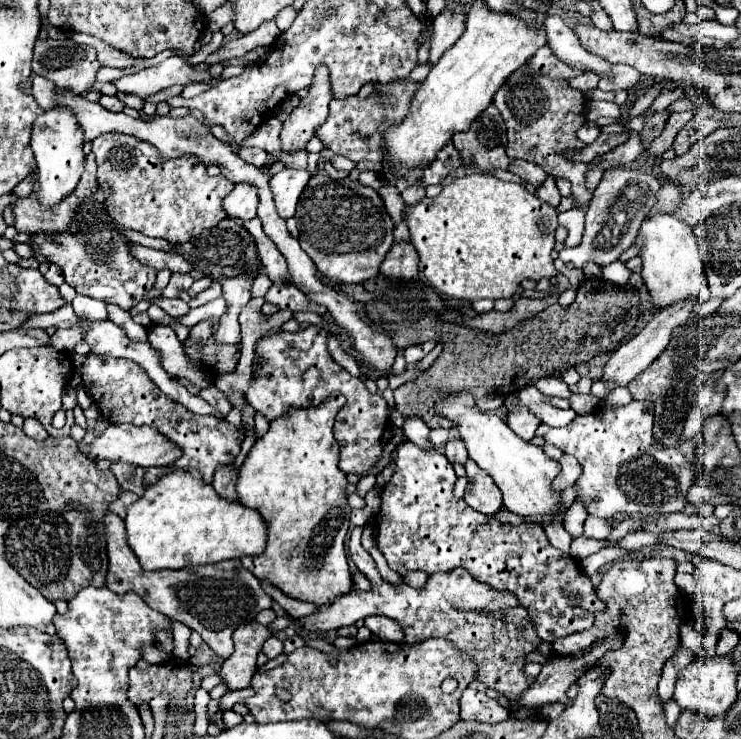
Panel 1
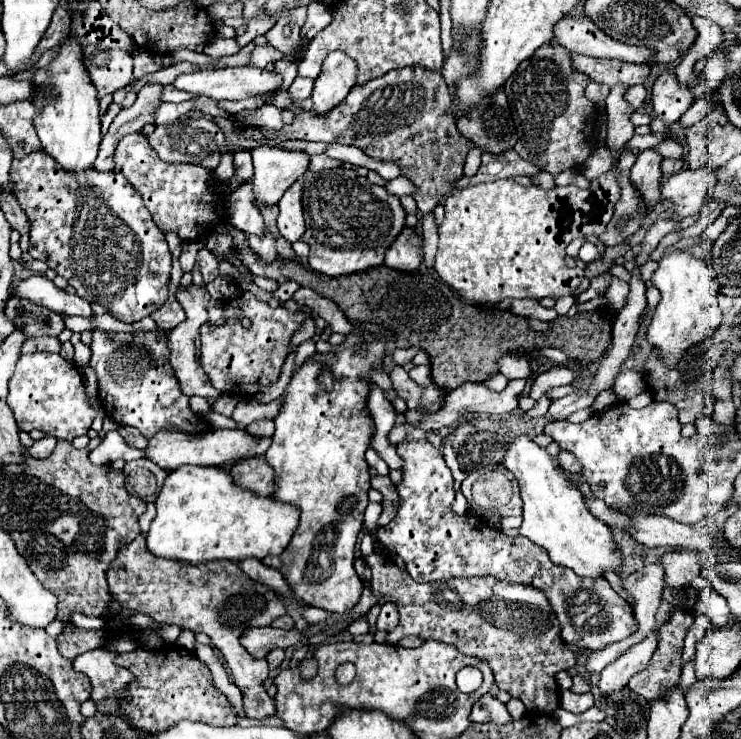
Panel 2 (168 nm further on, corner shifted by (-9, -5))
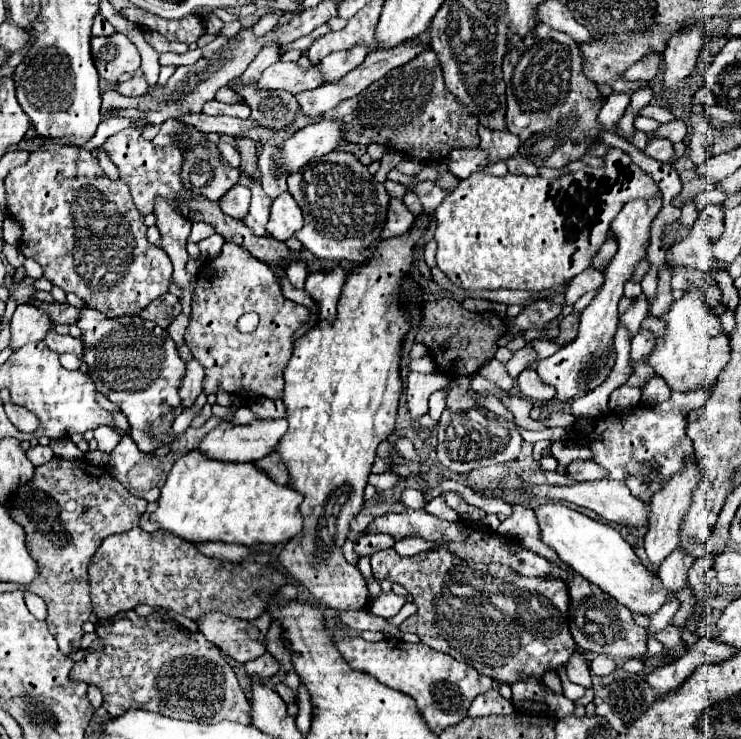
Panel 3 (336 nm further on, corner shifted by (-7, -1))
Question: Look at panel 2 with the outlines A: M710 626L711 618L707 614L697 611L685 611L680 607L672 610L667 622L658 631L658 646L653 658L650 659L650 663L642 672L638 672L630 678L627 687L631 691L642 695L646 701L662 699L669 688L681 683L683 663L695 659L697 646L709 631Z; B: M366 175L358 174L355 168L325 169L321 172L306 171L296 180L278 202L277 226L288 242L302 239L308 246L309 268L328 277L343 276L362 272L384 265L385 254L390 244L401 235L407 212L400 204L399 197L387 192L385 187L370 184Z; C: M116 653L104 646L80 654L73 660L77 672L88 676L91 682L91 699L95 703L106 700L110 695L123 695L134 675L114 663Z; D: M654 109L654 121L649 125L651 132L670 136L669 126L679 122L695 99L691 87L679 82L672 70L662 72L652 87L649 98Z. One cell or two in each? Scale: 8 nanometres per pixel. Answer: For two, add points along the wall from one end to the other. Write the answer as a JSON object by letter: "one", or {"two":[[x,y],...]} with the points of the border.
{"A":{"two":[[692,612],[693,621],[683,639],[683,662]]},"B":{"two":[[301,178],[301,202],[305,224],[301,238]]},"C":"one","D":"one"}

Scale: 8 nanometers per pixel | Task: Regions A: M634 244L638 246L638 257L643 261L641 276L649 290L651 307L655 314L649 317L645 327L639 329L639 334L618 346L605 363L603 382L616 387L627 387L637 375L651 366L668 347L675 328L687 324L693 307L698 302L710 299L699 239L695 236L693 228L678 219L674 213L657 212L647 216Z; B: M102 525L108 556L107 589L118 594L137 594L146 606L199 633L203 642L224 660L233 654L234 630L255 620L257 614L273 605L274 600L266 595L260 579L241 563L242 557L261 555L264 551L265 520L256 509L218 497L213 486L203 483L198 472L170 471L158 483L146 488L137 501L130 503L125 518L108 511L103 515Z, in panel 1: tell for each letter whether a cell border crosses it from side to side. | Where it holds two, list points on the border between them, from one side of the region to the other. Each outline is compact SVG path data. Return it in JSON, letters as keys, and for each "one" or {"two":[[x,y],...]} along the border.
{"A":{"two":[[698,301],[694,297],[686,297],[655,311]]},"B":{"two":[[124,518],[125,541],[137,562],[147,571],[180,569],[230,558],[240,560]]}}

